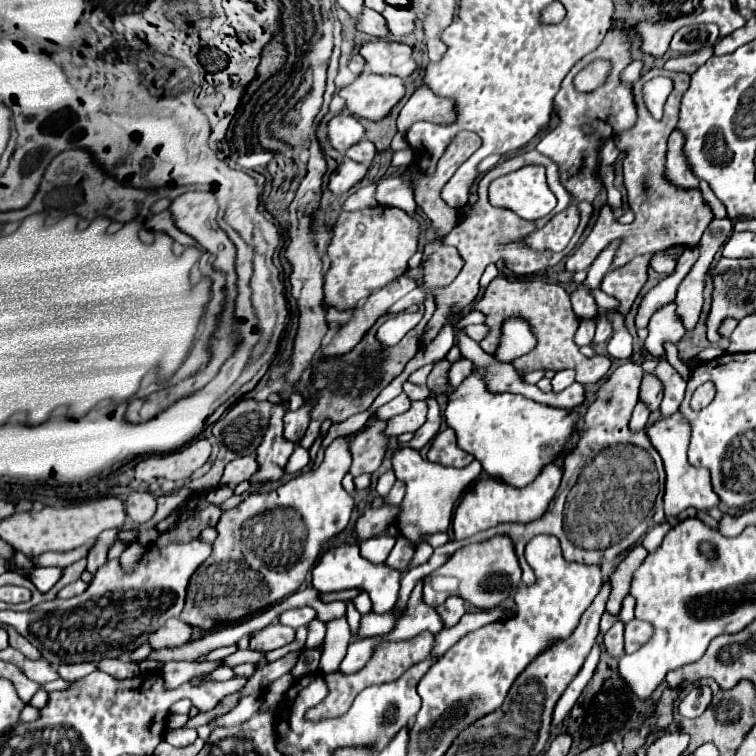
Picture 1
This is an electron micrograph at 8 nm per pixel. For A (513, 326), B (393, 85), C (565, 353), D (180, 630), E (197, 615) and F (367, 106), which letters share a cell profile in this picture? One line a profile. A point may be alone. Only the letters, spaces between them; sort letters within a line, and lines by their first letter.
A
B F
C
D
E

